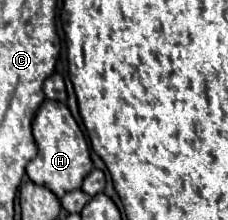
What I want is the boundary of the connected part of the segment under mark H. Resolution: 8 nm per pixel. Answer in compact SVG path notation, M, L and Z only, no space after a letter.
M45 99L41 107L37 109L33 117L33 139L37 143L37 157L27 165L27 175L35 185L49 187L59 199L73 191L79 189L83 179L89 175L93 169L91 157L89 157L89 147L85 141L85 135L81 133L79 125L75 123L71 111L67 109L65 103L57 103L51 99Z

